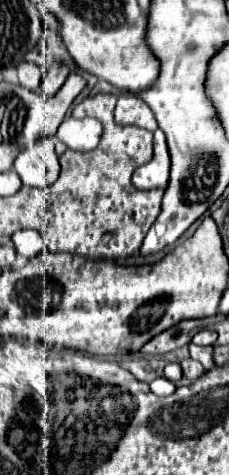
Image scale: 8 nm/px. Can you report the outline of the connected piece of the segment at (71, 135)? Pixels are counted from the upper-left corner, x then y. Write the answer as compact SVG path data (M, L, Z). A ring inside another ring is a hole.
M69 117L59 125L55 133L55 137L73 151L91 151L93 147L99 145L101 135L103 135L101 123L89 117L87 119Z

